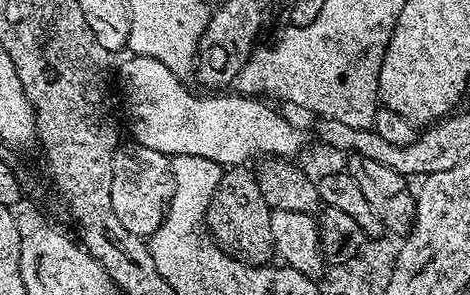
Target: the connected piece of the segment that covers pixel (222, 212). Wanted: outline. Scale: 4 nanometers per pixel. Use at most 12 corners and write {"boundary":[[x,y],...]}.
{"boundary":[[248,165],[222,173],[204,229],[236,262],[275,254],[271,211]]}

